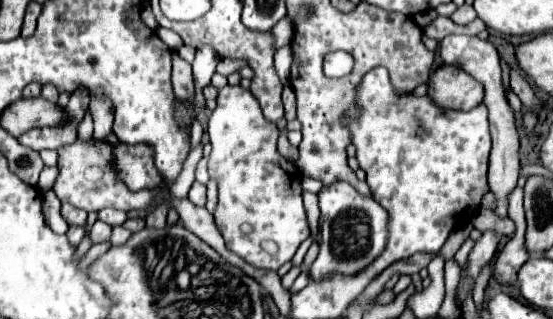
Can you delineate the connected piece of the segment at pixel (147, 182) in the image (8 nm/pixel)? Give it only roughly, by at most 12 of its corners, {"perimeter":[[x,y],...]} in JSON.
{"perimeter":[[114,144],[114,170],[128,190],[158,188],[162,178],[144,144]]}

